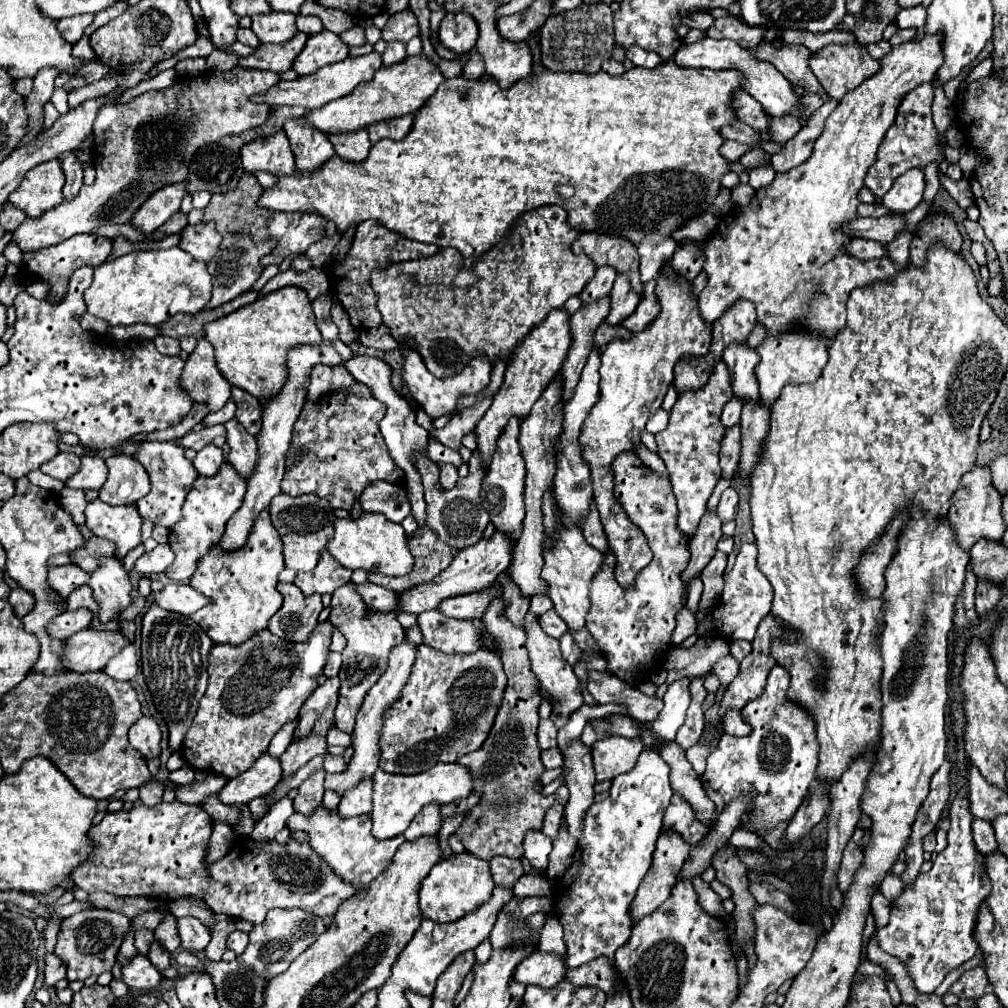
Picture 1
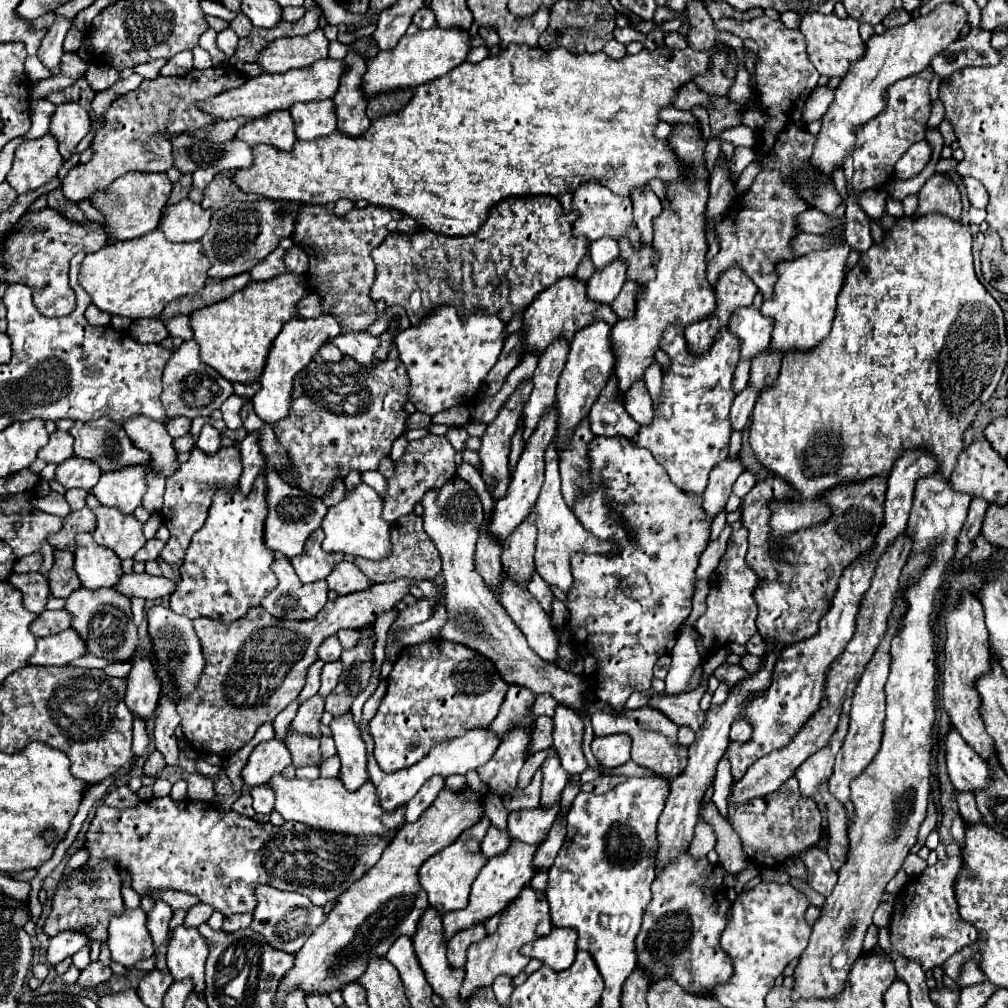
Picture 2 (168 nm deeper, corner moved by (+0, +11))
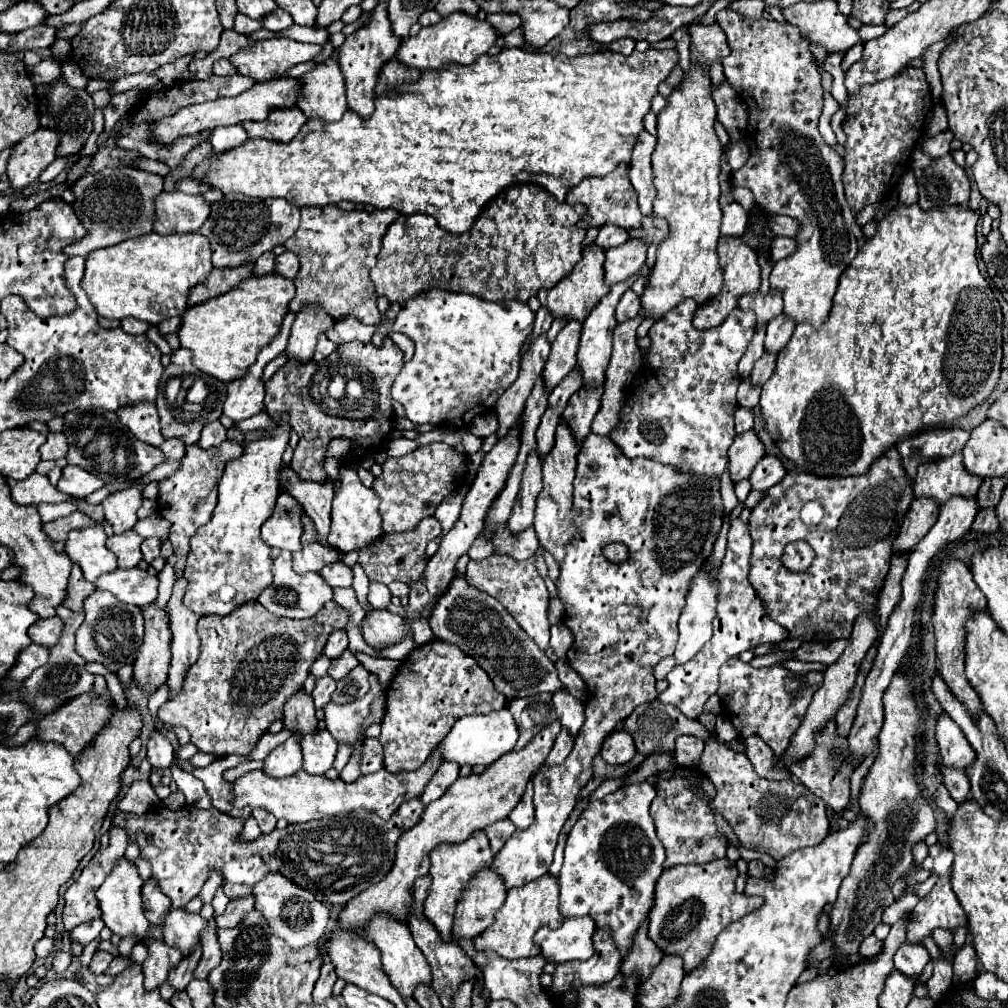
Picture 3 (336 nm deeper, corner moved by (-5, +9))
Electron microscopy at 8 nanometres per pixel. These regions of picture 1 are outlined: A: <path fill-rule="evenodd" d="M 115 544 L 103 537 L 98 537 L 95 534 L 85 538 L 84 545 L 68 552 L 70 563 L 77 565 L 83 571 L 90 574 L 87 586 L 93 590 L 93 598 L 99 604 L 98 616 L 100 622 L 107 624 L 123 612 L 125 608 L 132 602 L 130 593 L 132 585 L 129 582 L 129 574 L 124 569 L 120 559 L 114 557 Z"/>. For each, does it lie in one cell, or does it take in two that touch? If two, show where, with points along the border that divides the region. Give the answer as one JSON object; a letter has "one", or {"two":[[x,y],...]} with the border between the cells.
{"A":{"two":[[113,557],[101,557],[90,574]]}}

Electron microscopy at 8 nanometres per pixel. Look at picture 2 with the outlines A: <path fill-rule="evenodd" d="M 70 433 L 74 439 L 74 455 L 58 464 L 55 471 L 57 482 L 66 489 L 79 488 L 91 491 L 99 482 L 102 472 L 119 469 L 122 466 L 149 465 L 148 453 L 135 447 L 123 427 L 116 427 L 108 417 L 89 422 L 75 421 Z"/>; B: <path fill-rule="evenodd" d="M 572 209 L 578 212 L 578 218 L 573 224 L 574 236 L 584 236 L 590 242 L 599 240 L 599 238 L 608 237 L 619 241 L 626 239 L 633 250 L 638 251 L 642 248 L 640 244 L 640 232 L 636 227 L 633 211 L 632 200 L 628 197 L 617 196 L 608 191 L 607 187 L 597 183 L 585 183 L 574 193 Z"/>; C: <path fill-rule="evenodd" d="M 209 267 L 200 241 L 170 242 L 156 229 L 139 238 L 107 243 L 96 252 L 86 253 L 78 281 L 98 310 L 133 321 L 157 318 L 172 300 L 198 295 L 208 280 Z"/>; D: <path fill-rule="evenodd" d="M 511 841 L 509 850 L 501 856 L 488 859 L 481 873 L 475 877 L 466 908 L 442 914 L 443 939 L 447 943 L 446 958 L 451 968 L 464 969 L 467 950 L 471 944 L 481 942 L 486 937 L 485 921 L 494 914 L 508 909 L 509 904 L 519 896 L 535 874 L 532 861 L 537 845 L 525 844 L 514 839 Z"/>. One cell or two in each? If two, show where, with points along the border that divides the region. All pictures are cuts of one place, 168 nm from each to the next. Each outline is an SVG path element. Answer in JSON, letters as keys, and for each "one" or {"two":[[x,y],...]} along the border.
{"A":{"two":[[73,455],[88,457],[94,460],[102,471]]},"B":"one","C":"one","D":{"two":[[483,923],[477,923],[474,926],[457,931],[445,942]]}}

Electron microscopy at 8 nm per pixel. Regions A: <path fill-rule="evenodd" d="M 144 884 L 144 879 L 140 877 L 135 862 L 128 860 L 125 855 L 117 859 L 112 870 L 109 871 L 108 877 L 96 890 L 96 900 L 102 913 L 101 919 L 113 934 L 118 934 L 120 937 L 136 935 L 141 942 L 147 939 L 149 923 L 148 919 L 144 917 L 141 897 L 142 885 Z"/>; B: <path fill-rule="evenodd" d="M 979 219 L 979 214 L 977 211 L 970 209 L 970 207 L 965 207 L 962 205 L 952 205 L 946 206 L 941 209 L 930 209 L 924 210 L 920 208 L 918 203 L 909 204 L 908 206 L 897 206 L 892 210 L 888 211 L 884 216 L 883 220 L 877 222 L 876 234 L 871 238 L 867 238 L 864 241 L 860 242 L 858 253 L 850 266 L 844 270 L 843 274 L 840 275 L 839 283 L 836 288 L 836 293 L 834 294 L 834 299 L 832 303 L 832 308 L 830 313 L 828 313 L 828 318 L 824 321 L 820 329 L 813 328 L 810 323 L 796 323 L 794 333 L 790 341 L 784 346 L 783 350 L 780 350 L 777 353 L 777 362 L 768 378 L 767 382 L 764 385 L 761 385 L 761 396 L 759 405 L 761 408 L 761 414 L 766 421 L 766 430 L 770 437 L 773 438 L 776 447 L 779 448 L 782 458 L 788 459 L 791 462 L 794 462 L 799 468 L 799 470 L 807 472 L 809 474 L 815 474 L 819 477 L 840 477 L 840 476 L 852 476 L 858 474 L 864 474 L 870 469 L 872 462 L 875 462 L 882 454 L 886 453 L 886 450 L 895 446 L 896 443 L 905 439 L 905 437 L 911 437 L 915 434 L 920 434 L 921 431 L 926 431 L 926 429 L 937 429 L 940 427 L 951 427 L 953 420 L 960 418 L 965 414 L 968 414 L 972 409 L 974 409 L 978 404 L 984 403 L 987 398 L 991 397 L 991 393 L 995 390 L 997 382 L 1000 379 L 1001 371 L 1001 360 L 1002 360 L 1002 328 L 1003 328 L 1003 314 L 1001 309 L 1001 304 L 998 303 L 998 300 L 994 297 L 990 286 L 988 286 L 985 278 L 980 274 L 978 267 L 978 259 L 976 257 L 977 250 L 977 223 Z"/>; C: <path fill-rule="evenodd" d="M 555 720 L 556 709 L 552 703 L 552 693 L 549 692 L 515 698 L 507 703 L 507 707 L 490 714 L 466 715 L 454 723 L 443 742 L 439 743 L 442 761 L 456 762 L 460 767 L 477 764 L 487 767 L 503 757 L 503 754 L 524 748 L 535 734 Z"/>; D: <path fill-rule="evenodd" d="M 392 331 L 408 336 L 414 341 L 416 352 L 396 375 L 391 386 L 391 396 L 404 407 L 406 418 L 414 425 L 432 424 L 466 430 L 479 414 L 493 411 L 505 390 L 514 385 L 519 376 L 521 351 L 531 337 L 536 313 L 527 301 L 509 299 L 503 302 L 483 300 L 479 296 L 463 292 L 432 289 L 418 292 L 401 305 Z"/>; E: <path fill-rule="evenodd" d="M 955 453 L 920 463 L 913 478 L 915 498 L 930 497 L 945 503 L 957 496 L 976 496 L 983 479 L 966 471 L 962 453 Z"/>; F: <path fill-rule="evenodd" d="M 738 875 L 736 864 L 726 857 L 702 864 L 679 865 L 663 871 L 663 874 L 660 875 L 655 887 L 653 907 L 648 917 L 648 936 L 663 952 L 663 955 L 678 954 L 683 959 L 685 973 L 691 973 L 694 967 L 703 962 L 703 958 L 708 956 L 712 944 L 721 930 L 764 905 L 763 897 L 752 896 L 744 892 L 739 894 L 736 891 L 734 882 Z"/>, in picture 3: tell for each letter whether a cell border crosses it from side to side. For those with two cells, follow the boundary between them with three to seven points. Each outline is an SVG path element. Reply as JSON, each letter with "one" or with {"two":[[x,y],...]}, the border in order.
{"A":"one","B":"one","C":{"two":[[507,707],[518,730],[514,749]]},"D":"one","E":"one","F":"one"}

